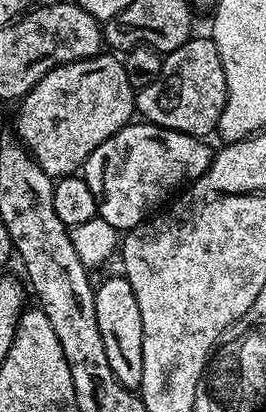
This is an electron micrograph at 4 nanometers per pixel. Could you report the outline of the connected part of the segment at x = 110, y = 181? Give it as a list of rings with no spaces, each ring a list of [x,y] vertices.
[[[131,122],[110,136],[100,144],[89,156],[82,169],[82,176],[86,179],[98,204],[98,215],[112,225],[119,232],[132,230],[139,225],[146,214],[144,210],[154,207],[164,195],[176,186],[181,187],[188,181],[194,181],[207,171],[214,155],[213,148],[206,146],[203,139],[188,136],[186,133],[164,129],[147,122]]]

